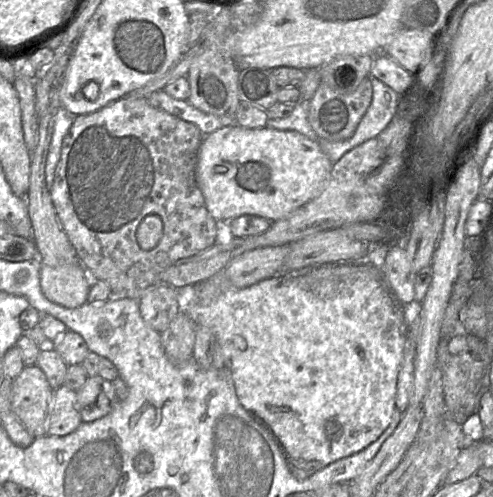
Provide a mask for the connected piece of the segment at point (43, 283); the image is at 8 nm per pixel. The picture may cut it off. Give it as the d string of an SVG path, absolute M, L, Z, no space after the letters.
M81 263L60 267L42 264L40 287L50 302L65 308L77 308L87 303L91 278Z

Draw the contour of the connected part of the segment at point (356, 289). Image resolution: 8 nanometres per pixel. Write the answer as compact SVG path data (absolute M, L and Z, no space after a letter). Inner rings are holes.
M328 264L284 272L241 289L222 291L212 279L177 289L179 311L187 314L197 326L205 326L213 332L224 356L230 360L230 374L239 402L267 428L297 479L304 480L330 463L361 451L388 427L395 410L398 373L405 345L405 315L393 303L376 268L370 265Z

